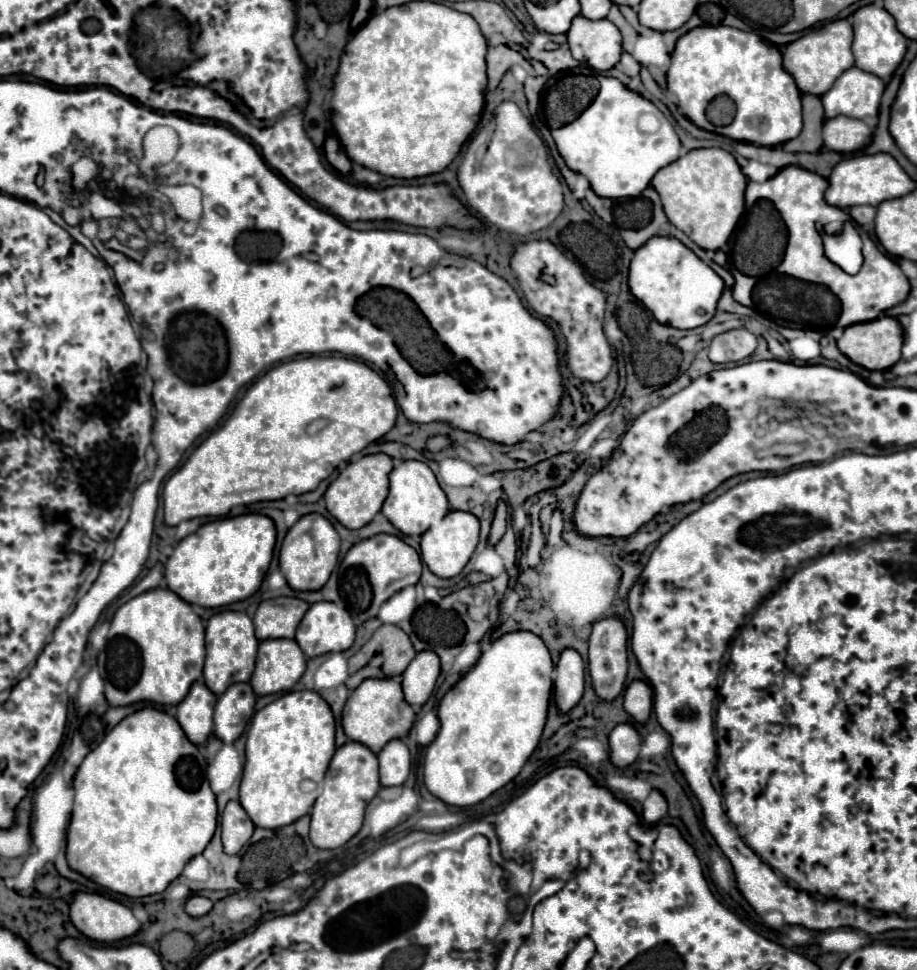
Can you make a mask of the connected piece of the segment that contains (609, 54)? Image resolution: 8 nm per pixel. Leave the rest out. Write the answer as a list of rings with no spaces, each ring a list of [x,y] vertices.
[[[577,15],[567,31],[567,39],[573,57],[581,63],[587,63],[597,73],[615,67],[623,53],[621,33],[607,19],[589,21]]]

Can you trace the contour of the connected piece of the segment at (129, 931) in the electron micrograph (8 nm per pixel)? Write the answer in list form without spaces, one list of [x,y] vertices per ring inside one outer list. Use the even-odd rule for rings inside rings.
[[[77,893],[71,899],[71,921],[87,939],[101,943],[127,939],[141,929],[129,907],[93,893]]]

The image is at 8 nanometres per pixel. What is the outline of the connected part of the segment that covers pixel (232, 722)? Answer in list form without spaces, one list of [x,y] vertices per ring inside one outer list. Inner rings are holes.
[[[249,683],[231,685],[215,709],[215,737],[223,743],[233,743],[245,731],[255,711],[255,693]]]

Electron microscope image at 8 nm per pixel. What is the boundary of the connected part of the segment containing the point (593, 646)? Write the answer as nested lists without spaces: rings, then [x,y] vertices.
[[[617,617],[601,619],[593,625],[589,637],[589,675],[593,689],[603,701],[613,701],[625,687],[627,679],[627,631]]]

